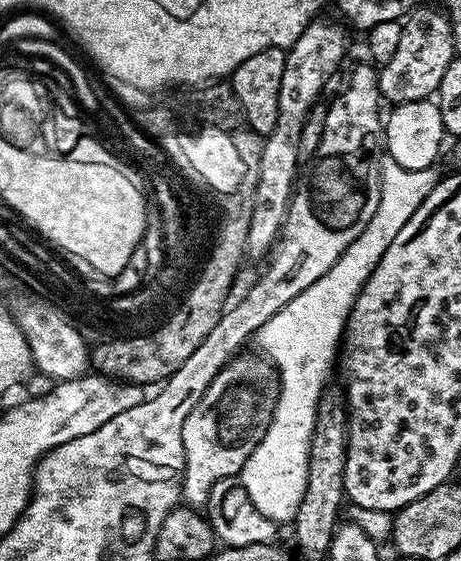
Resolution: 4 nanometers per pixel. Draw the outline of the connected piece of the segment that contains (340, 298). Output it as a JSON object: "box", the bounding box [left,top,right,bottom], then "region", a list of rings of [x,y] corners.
{"box":[239,158,441,526],"region":[[[385,158],[380,161],[381,197],[375,209],[374,217],[366,224],[366,228],[343,250],[341,257],[319,278],[319,282],[311,282],[303,294],[291,298],[279,314],[275,314],[258,330],[255,343],[262,348],[264,355],[268,357],[274,368],[277,369],[279,387],[277,390],[277,405],[273,410],[273,417],[267,426],[267,434],[251,450],[245,465],[241,467],[239,479],[242,486],[247,490],[247,498],[255,502],[255,510],[263,514],[268,520],[278,526],[288,525],[297,516],[299,502],[303,502],[303,494],[307,490],[307,470],[309,469],[309,451],[311,450],[311,438],[315,430],[315,418],[317,417],[317,404],[321,401],[321,393],[326,389],[325,378],[329,374],[329,367],[333,364],[333,358],[338,357],[339,345],[345,334],[345,325],[349,322],[349,314],[353,310],[353,304],[357,301],[357,295],[361,288],[369,280],[369,276],[375,270],[375,266],[383,258],[387,246],[407,226],[407,218],[419,210],[423,199],[434,189],[435,184],[441,178],[438,167],[427,170],[407,170],[399,166],[399,162]]]}

